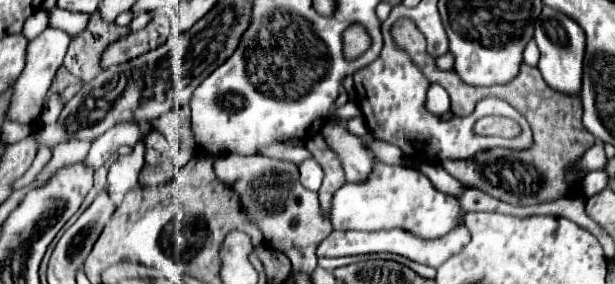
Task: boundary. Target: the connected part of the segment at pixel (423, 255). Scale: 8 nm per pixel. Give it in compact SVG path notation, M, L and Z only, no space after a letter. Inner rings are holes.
M464 223L456 225L450 233L438 239L422 239L406 229L380 229L380 231L332 231L320 245L318 257L346 257L346 255L366 255L366 253L396 253L408 257L416 263L424 263L430 267L440 267L446 259L460 253L470 243L470 231Z

